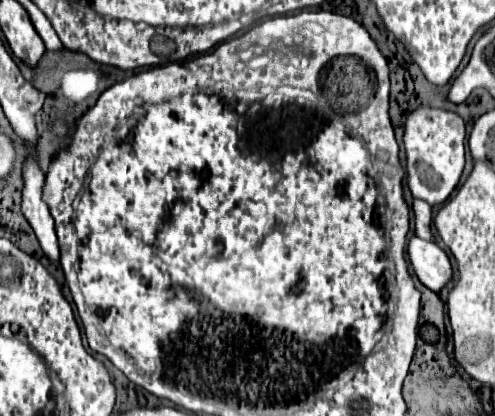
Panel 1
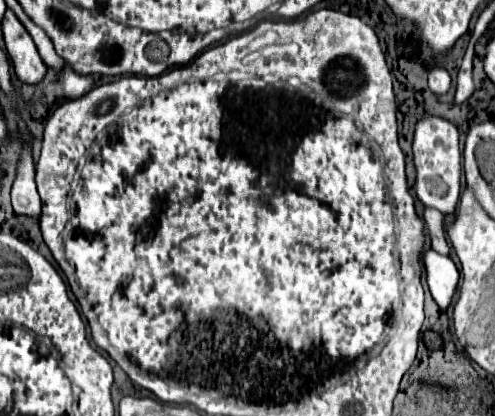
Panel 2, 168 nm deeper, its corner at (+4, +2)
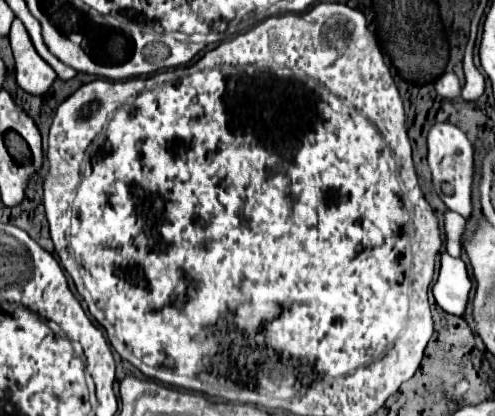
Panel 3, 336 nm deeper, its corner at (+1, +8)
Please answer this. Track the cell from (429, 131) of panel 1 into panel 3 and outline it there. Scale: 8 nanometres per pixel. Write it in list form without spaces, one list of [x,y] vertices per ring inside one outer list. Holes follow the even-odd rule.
[[[443,122],[435,124],[429,130],[429,168],[433,172],[433,186],[439,198],[447,204],[449,210],[461,214],[463,218],[469,218],[473,212],[471,204],[471,188],[473,188],[473,174],[475,174],[475,158],[473,158],[473,146],[467,140],[467,136],[453,124]]]

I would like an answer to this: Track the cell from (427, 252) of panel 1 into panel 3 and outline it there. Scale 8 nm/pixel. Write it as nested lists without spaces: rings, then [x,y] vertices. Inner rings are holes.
[[[447,252],[441,256],[439,278],[433,286],[435,302],[449,314],[463,316],[471,292],[471,280],[461,258],[453,258]]]

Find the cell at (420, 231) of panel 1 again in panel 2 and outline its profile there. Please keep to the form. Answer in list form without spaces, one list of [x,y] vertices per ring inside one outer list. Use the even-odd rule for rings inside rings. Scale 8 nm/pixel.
[[[424,208],[424,224],[432,242],[432,248],[440,254],[448,254],[448,242],[444,234],[444,214],[434,208]]]

